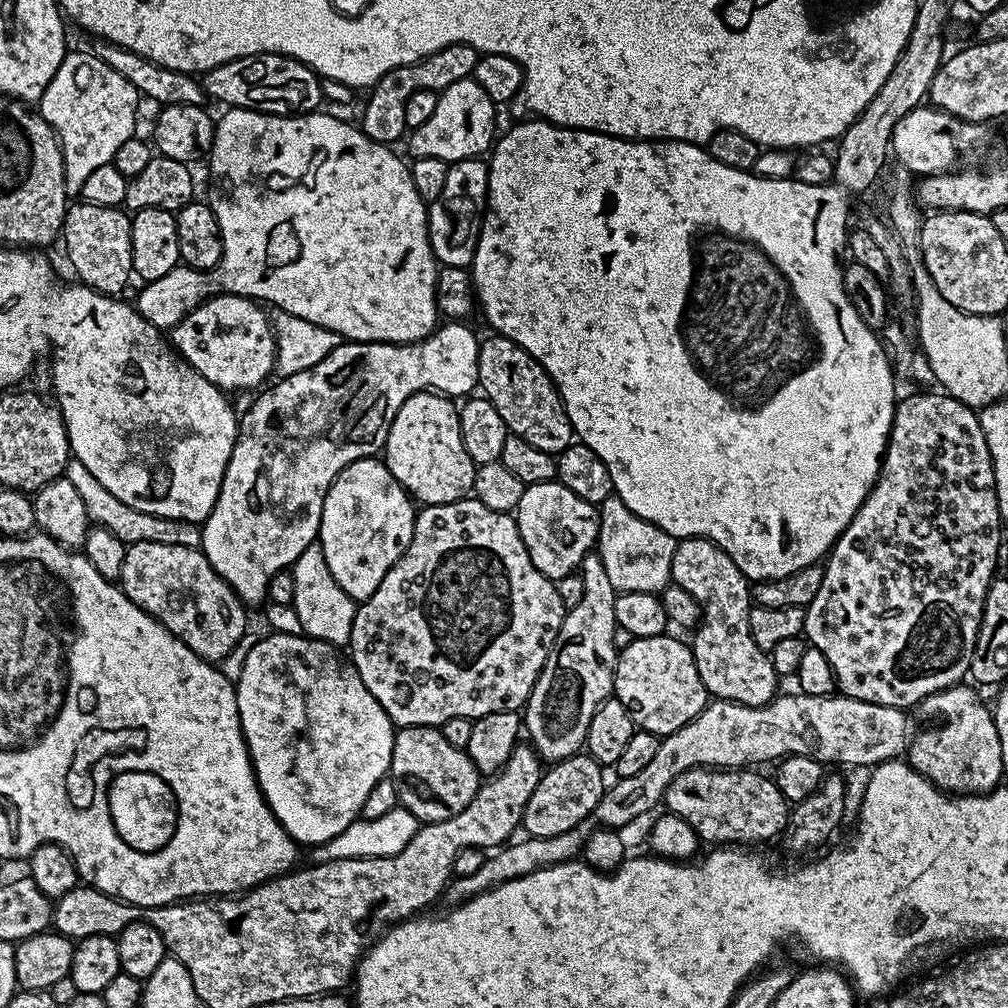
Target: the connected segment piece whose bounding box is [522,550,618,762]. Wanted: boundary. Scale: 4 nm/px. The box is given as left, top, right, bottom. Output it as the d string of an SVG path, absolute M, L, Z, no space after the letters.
M599 551L589 552L580 563L578 572L582 578L582 598L578 601L578 606L565 611L552 653L546 658L546 666L542 666L542 674L522 709L522 724L526 729L527 739L544 762L565 760L568 756L577 755L585 747L584 739L590 730L590 718L594 718L594 710L598 710L598 706L602 706L602 702L614 692L612 678L618 655L614 646L614 602L618 593L606 575Z

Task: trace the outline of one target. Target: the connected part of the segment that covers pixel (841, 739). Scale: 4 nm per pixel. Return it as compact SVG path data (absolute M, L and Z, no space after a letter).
M784 694L777 695L776 699L771 700L768 704L763 704L755 708L754 706L746 706L745 704L739 704L738 702L730 702L729 700L717 700L713 699L711 702L704 705L704 709L697 714L697 716L686 726L682 726L678 730L671 732L669 736L663 737L658 746L658 750L654 750L654 759L646 765L646 770L638 770L638 774L633 776L621 776L615 782L616 785L609 787L604 793L604 797L598 802L596 811L594 813L594 820L597 825L605 828L614 828L617 830L624 830L627 824L635 822L639 816L644 816L651 810L655 804L659 805L664 799L664 792L670 786L670 782L674 782L674 778L678 778L678 774L682 774L686 770L691 768L703 768L705 766L711 766L712 768L744 768L745 766L764 766L767 760L773 760L773 762L779 761L781 758L787 758L789 756L805 756L811 760L818 760L824 766L830 765L831 760L837 760L840 764L850 764L850 766L865 766L867 768L883 763L888 759L895 759L901 755L904 748L904 741L902 742L902 724L904 722L905 713L894 707L878 706L877 703L862 702L861 700L855 700L849 696L841 696L833 694L831 696L805 696L803 694L795 694L796 696L784 696Z

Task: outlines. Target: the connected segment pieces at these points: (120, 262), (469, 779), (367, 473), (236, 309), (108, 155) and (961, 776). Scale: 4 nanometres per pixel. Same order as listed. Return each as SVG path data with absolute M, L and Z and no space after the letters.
M83 202L73 203L64 216L62 241L64 252L76 271L75 279L92 288L95 292L105 292L107 296L116 298L128 284L128 279L133 279L132 270L132 218L123 207L111 208L110 206L94 206Z
M436 726L400 728L396 732L390 776L393 781L401 785L409 784L416 791L401 791L398 796L399 803L407 808L417 821L430 824L466 810L482 783L482 774L472 764L467 751L450 746L443 731Z
M380 458L359 460L338 474L322 506L318 543L334 581L355 602L370 598L414 534L417 509Z
M231 294L212 296L208 300L203 300L193 312L186 314L182 322L178 322L176 328L171 329L170 343L179 352L181 358L190 366L194 366L194 370L198 370L198 374L202 374L202 378L206 378L206 382L210 382L215 388L228 394L244 392L247 388L259 389L265 383L263 380L268 375L273 375L276 366L273 321L269 313L266 314L263 310L265 311L257 301L247 296Z
M91 51L65 53L54 78L39 98L38 111L60 140L70 196L79 195L90 174L99 166L111 163L119 147L136 134L138 102L137 88Z
M967 683L955 684L953 688L947 688L941 692L935 692L926 697L918 705L926 719L932 720L935 716L944 715L944 721L933 728L924 728L912 740L906 748L906 762L918 774L922 774L927 780L949 794L983 794L991 792L1001 783L1006 776L1006 769L1002 766L1002 742L998 742L998 726L992 717L991 707L980 701L980 696L975 692L975 687L967 688Z

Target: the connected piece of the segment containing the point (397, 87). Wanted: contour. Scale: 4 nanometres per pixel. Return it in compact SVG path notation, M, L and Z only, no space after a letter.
M451 44L434 54L413 64L403 64L381 76L380 80L367 93L368 105L364 108L364 124L362 130L374 142L395 145L395 140L406 132L406 98L414 90L430 90L436 92L459 80L467 80L472 75L474 66L479 62L481 53L469 44Z

